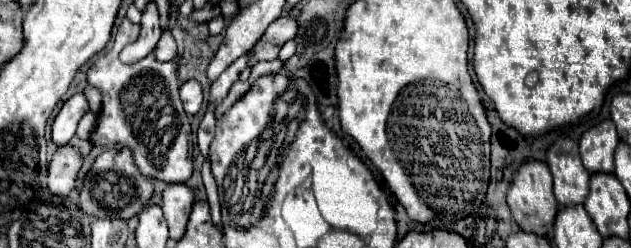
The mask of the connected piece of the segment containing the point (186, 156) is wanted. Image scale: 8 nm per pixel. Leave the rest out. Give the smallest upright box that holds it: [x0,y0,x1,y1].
[88,18,192,184]

